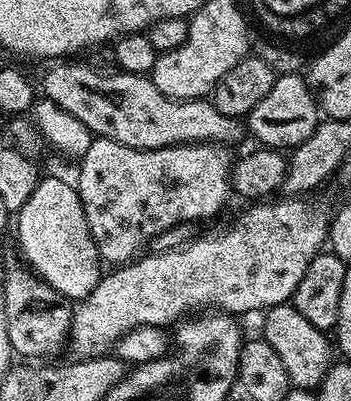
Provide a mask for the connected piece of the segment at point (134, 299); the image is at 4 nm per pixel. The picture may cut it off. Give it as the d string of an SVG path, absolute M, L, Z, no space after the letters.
M281 196L276 200L258 201L250 205L253 207L246 214L239 215L237 223L227 227L222 234L194 237L174 250L149 252L128 264L110 269L113 270L110 274L109 271L102 273L96 288L76 303L68 349L73 349L77 353L74 355L81 358L100 358L108 355L124 334L140 326L169 328L169 325L172 327L198 312L214 310L242 316L248 310L264 312L272 306L286 305L292 299L295 288L299 288L299 280L303 280L307 264L311 264L315 255L322 253L329 236L330 207L309 201L313 200L305 196Z

